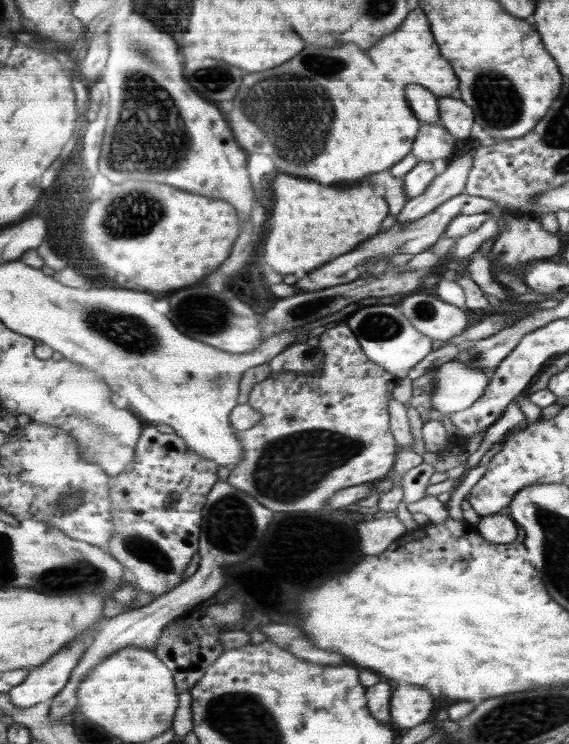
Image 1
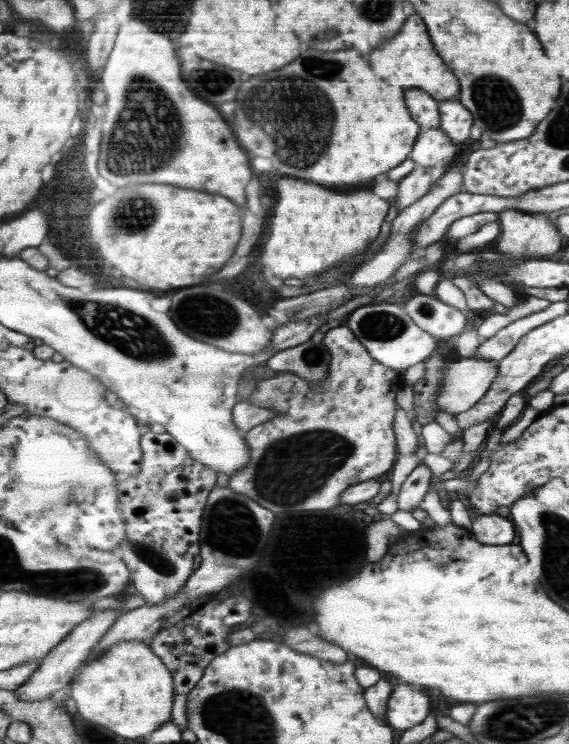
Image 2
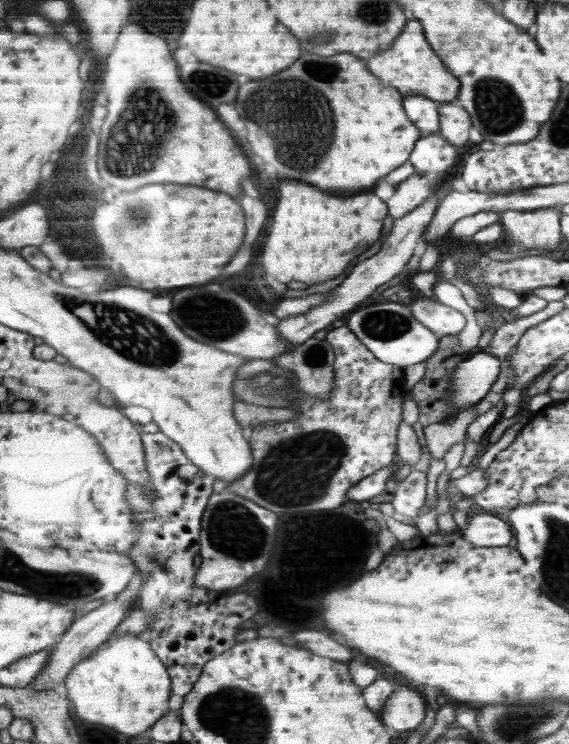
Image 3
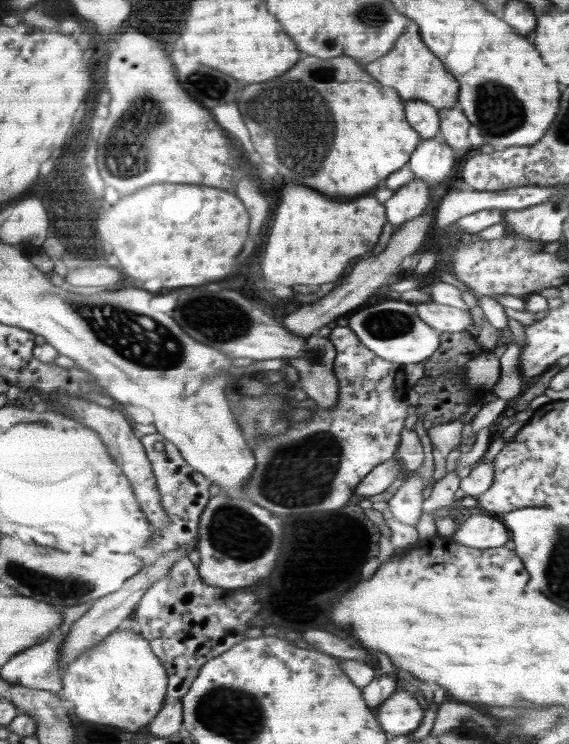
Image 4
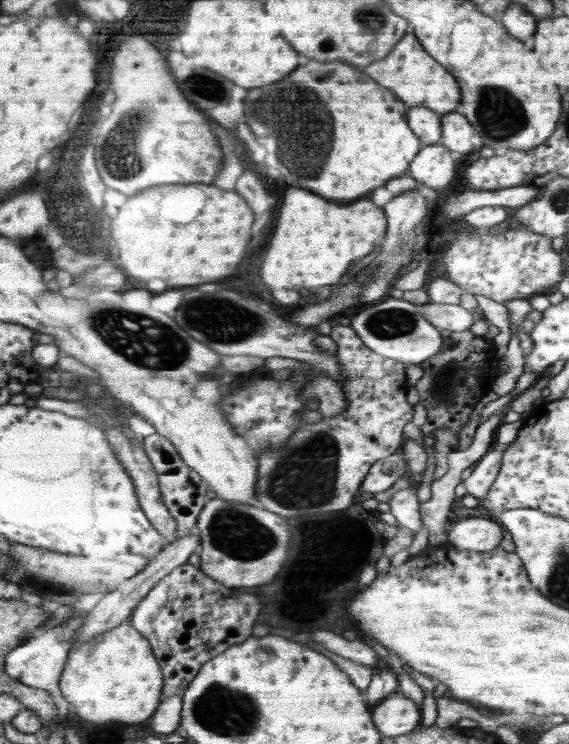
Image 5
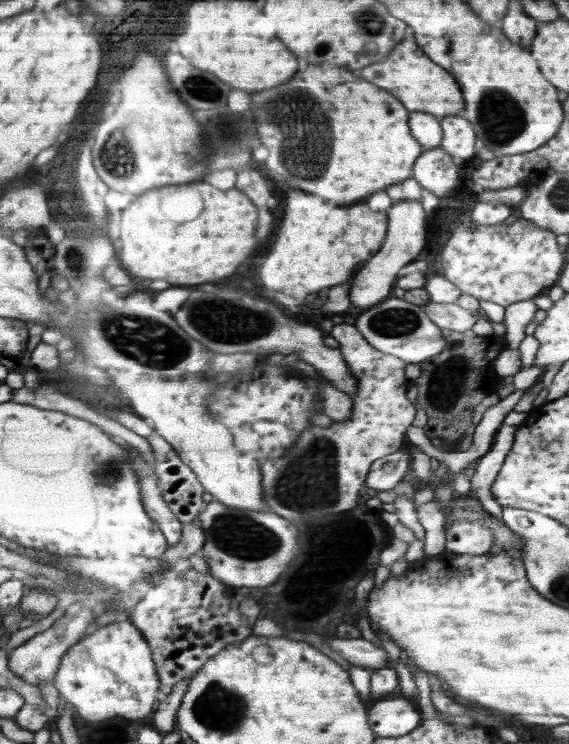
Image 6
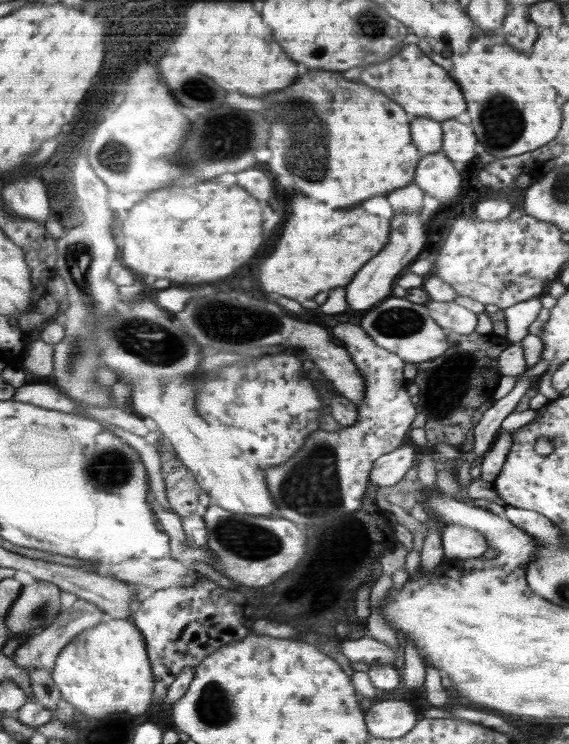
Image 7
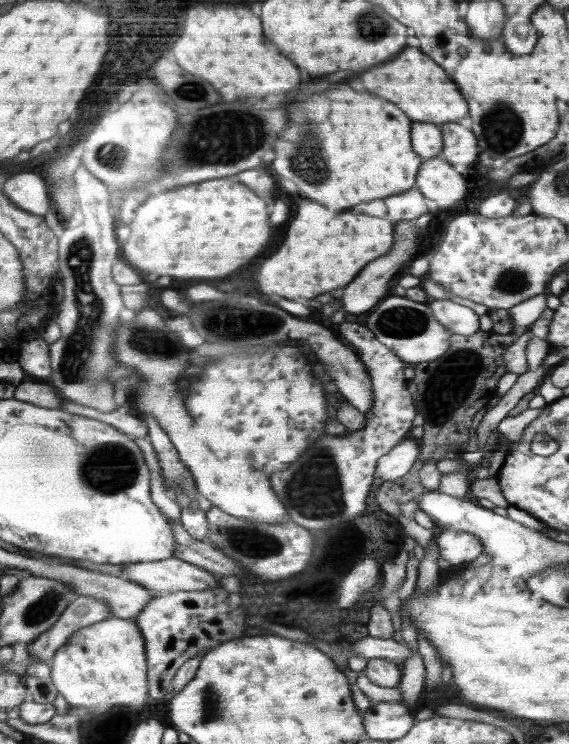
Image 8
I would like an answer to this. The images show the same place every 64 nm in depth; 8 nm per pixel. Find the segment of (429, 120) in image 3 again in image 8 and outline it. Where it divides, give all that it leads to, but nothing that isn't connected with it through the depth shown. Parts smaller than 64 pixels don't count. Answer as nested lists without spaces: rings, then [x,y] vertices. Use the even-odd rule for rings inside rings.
[[[413,122],[411,144],[414,152],[424,161],[439,156],[443,150],[443,136],[439,126],[433,122]]]

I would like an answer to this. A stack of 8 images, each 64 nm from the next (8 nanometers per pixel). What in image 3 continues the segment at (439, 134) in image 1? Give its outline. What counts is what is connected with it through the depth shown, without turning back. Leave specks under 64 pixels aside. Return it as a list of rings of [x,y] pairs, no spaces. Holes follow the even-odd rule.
[[[436,134],[421,137],[408,157],[416,173],[436,174],[437,183],[452,174],[457,148]]]

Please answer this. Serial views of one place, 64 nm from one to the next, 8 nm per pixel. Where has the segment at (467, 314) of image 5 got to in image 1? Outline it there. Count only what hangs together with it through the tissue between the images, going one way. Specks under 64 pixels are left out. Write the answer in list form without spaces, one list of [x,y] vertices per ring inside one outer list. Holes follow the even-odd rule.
[[[412,294],[398,307],[416,330],[433,340],[448,340],[468,326],[467,310],[444,302],[437,295]]]

